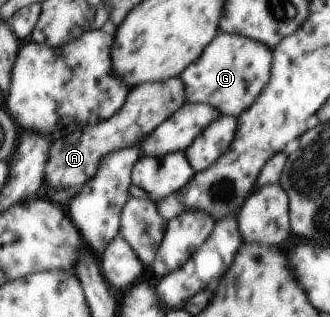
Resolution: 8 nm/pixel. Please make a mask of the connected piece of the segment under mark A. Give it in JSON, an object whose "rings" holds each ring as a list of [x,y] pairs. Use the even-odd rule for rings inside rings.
{"rings":[[[180,77],[134,86],[124,102],[124,108],[120,108],[116,116],[106,122],[80,128],[50,146],[48,162],[44,166],[44,184],[48,188],[70,188],[84,184],[96,174],[104,157],[138,145],[185,103],[185,84]]]}

